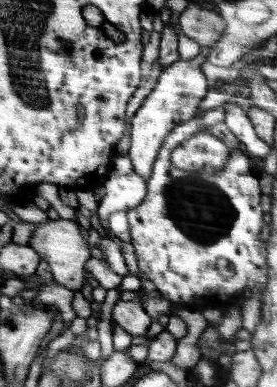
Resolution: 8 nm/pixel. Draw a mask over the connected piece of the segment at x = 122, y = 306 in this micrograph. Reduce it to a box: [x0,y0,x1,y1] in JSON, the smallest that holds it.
[112,301,153,336]

